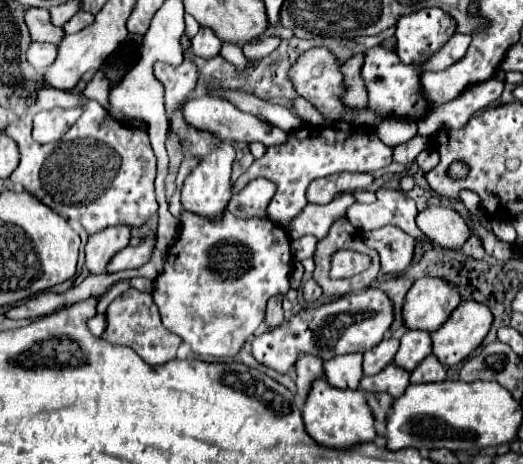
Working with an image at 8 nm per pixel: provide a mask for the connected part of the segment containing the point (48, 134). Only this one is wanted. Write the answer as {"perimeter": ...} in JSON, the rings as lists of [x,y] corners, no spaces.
{"perimeter":[[[54,108],[48,112],[38,112],[34,116],[34,140],[40,144],[48,144],[48,142],[56,142],[60,140],[70,126],[80,118],[82,108],[72,108],[72,110],[64,110],[64,108]]]}

